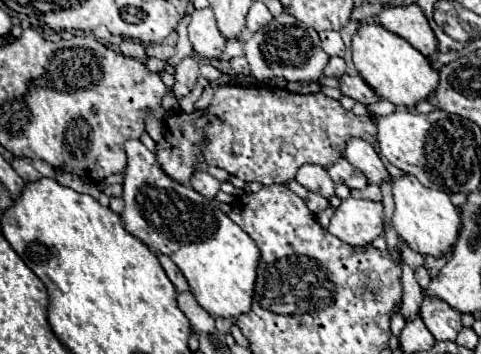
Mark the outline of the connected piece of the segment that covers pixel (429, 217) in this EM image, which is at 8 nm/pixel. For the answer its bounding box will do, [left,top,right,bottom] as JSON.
[392,175,460,257]

